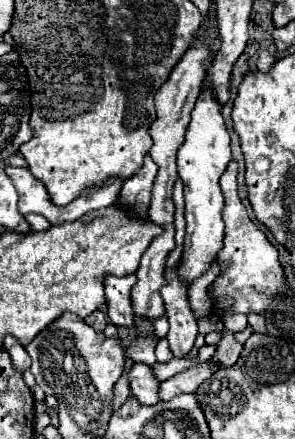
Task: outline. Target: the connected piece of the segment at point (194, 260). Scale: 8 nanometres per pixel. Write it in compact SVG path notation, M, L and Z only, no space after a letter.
M212 99L196 101L192 111L192 121L186 131L186 141L178 149L178 175L184 181L184 199L186 199L186 235L184 235L184 253L176 265L180 281L190 287L198 277L202 277L208 267L216 261L218 251L224 245L224 195L220 191L220 175L230 163L230 135L226 131L222 109L212 103Z

